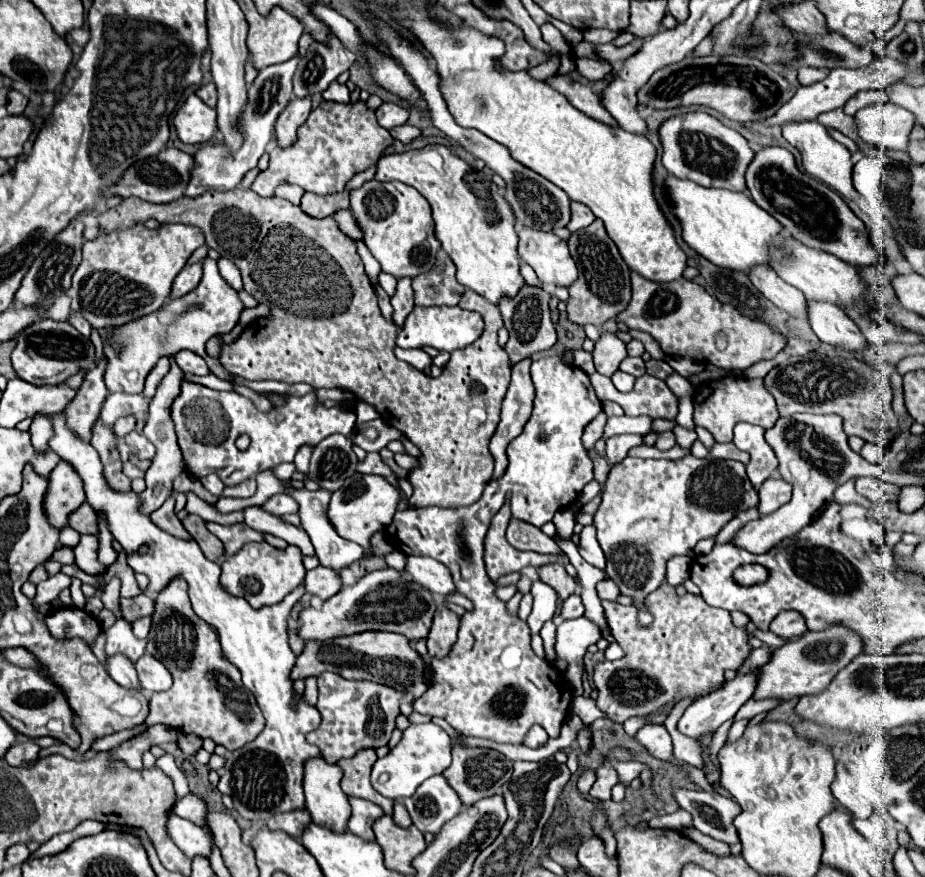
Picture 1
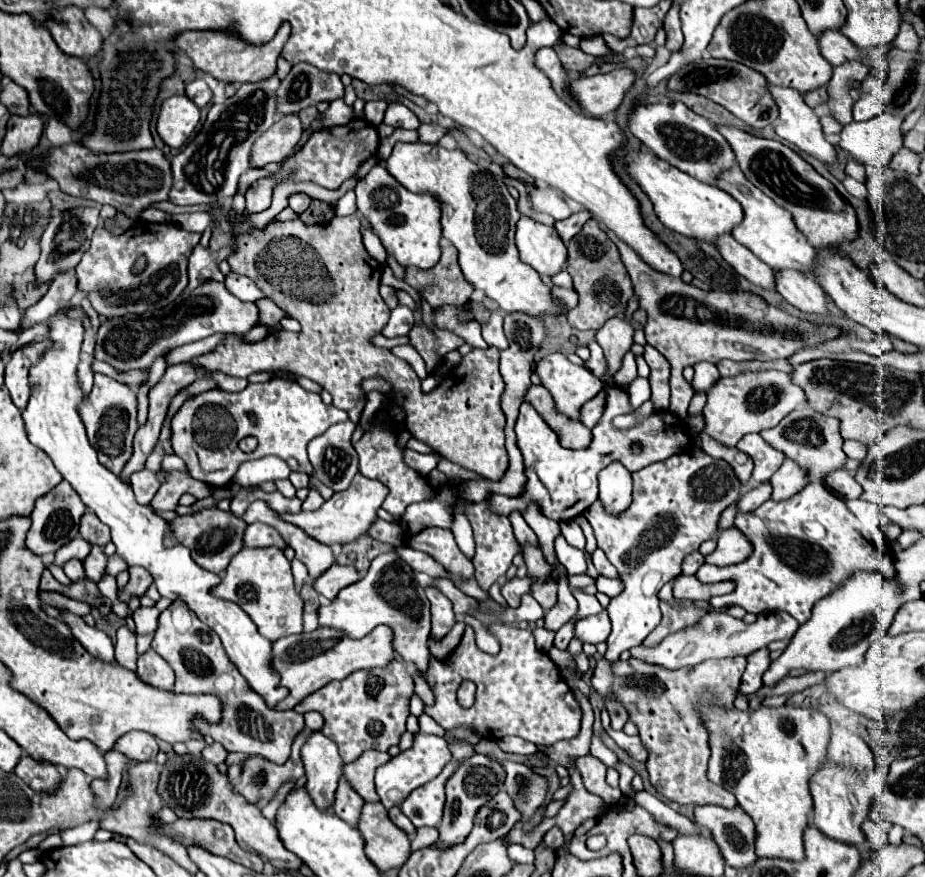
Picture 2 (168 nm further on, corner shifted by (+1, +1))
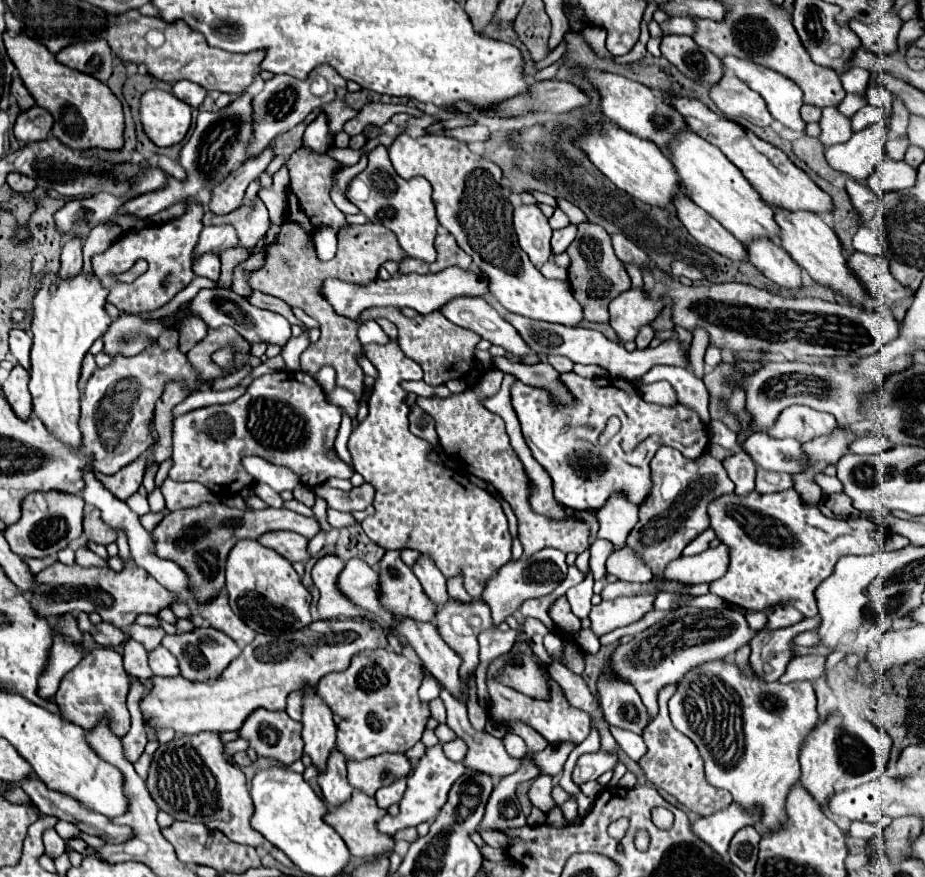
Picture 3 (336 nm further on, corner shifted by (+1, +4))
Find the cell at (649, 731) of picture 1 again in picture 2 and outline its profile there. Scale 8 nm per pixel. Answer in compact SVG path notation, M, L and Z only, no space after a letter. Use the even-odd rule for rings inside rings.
M603 709L603 713L601 713L601 719L603 719L605 731L611 735L611 739L613 739L621 749L625 749L635 761L645 761L645 759L647 759L647 749L643 747L643 743L641 743L639 737L629 737L629 735L625 735L623 731L611 729L611 725L609 725L609 721L607 721L605 709Z

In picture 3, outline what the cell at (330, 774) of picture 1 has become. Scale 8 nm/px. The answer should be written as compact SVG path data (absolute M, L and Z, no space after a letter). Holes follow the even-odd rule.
M311 688L305 692L303 702L303 740L305 752L311 756L317 772L323 772L327 766L329 754L335 750L335 722L331 710L313 694Z

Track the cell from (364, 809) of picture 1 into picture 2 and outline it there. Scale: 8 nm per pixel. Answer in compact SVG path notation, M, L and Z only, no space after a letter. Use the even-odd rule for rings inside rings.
M341 777L339 779L339 787L335 791L335 803L333 803L333 811L343 819L347 821L349 825L357 825L359 821L359 813L361 813L361 807L363 807L363 799L359 797L359 793L355 789L349 787L347 779Z

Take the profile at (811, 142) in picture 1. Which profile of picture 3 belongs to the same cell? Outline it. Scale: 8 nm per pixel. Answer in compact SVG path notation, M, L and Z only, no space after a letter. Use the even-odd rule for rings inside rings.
M735 56L723 58L723 64L725 64L735 76L739 76L743 82L747 82L749 88L753 88L755 92L759 92L759 94L763 96L763 100L767 102L767 108L769 108L769 112L771 112L771 116L773 116L775 120L779 120L779 122L781 122L785 128L789 128L789 130L795 130L795 132L799 132L799 134L805 134L807 122L805 122L805 120L801 118L801 114L799 114L799 110L801 110L801 106L803 106L803 92L799 90L799 86L797 86L795 82L791 82L789 78L785 78L785 76L777 74L777 72L771 72L769 68L757 66L757 64L749 62L749 60L739 60L739 58L735 58Z

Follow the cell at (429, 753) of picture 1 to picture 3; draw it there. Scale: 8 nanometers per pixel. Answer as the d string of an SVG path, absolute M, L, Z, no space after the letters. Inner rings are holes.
M411 762L411 772L409 772L407 776L401 776L401 778L393 780L389 786L377 790L375 800L377 800L377 804L379 804L381 808L389 808L391 804L397 804L397 802L403 798L405 788L407 788L407 780L409 780L409 776L413 774L413 770L415 770L415 762Z

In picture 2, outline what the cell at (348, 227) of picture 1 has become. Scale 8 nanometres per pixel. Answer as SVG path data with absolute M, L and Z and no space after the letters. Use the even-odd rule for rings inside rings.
M363 229L363 239L365 239L363 243L365 243L367 253L369 253L373 259L377 259L381 265L385 265L387 253L385 247L381 245L381 241L377 239L377 235L375 235L373 231L369 231L369 229Z

